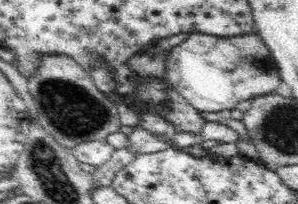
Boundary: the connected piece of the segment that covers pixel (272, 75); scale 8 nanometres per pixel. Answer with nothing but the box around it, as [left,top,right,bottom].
[165,32,282,112]

